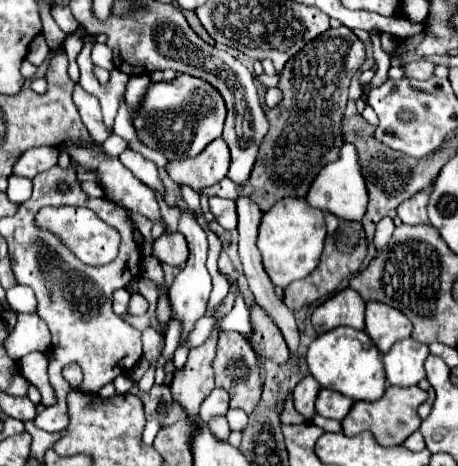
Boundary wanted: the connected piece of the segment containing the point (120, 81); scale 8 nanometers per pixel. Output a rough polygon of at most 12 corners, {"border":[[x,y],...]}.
{"border":[[85,35],[77,57],[79,83],[99,97],[103,121],[113,127],[129,75],[113,71],[103,85],[93,77],[91,47]]}

